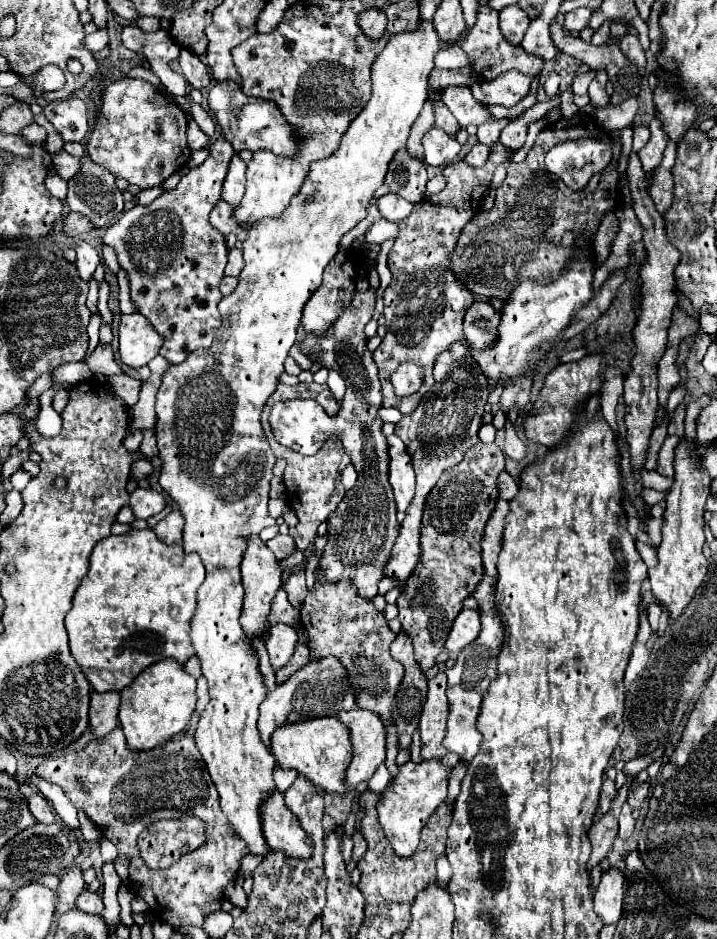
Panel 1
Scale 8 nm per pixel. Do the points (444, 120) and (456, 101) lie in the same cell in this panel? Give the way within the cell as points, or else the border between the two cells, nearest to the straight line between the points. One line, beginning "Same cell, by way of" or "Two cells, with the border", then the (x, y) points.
Two cells, with the border (440, 92), (442, 102), (450, 109), (451, 115), (455, 116), (455, 119), (458, 121), (458, 124), (461, 127)

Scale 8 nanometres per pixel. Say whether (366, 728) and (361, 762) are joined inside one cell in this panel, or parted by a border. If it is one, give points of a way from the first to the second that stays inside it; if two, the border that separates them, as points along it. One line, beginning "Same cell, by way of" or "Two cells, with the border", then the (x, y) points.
Same cell, by way of (374, 747)

